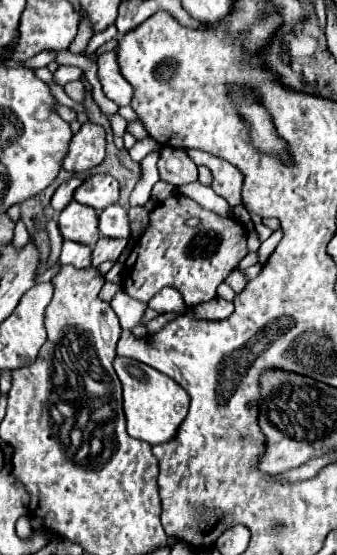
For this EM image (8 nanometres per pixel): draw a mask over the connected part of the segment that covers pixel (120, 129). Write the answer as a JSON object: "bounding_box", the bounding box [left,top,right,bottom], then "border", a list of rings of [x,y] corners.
{"bounding_box":[108,113,127,137],"border":[[[118,113],[108,116],[108,119],[110,121],[114,135],[122,137],[126,132],[126,126],[127,126],[126,120]]]}

